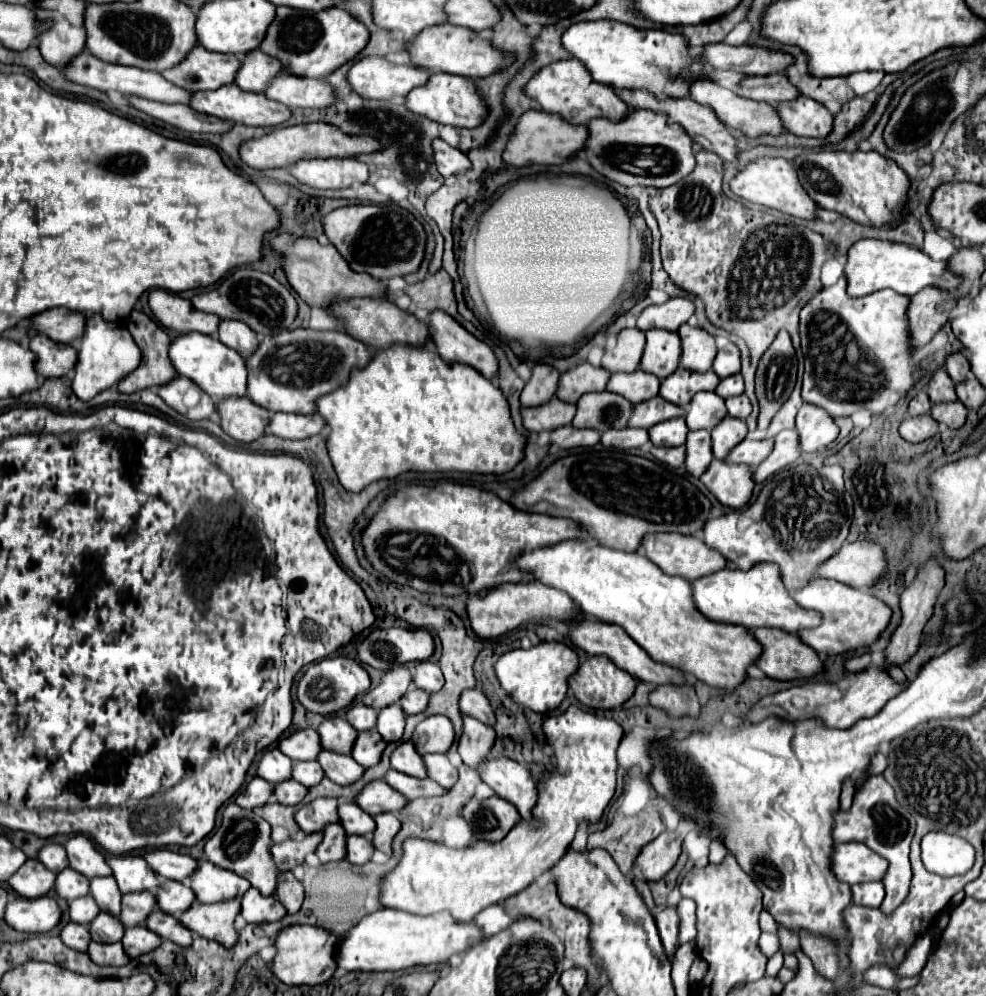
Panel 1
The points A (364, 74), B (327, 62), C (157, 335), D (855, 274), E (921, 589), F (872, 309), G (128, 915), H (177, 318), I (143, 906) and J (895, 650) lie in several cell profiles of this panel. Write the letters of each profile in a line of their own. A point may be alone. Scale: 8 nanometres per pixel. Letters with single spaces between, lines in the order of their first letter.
A
B
C
D
E J
F
G I
H

